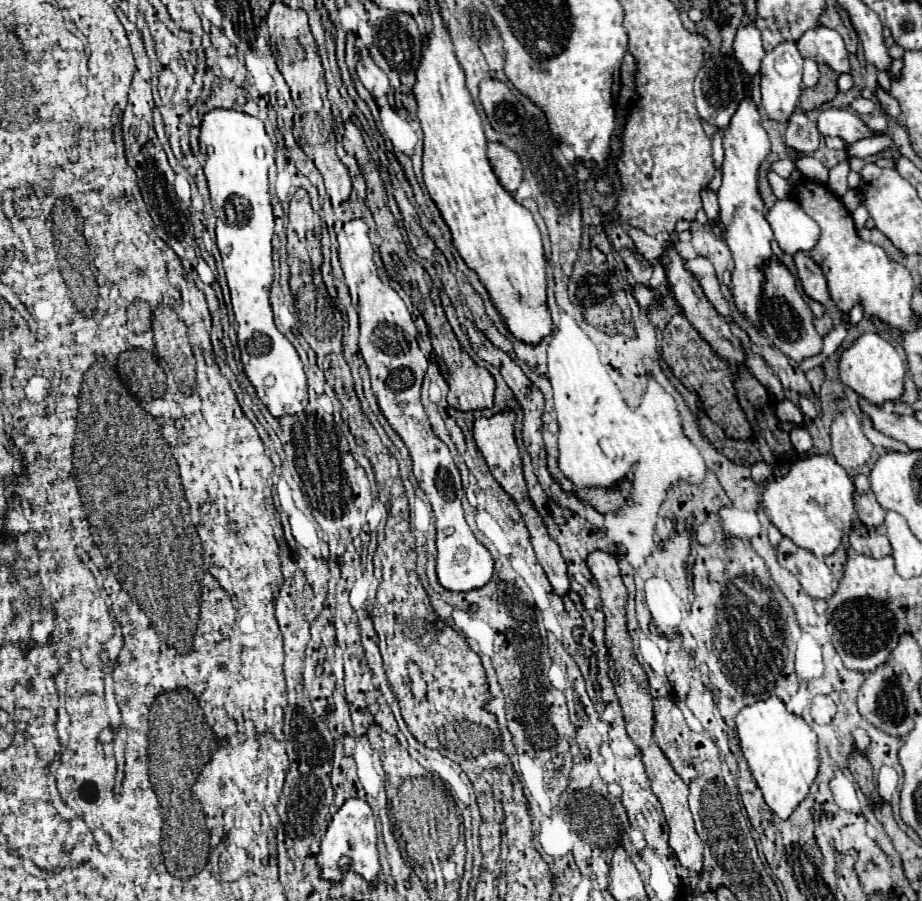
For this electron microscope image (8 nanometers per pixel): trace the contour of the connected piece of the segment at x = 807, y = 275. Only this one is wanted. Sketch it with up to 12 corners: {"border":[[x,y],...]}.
{"border":[[804,252],[794,264],[804,292],[826,304],[830,300],[820,266]]}

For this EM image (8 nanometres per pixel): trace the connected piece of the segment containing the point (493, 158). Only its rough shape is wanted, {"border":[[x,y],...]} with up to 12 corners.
{"border":[[488,144],[488,158],[506,192],[522,182],[522,164],[504,144]]}

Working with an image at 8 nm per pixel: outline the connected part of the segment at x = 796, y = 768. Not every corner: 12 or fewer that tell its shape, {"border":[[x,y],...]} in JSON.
{"border":[[776,696],[734,722],[778,818],[818,772],[816,734]]}

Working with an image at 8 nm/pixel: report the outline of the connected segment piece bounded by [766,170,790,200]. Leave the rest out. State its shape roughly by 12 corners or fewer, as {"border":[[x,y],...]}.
{"border":[[766,172],[772,192],[790,198],[790,184],[776,172]]}

